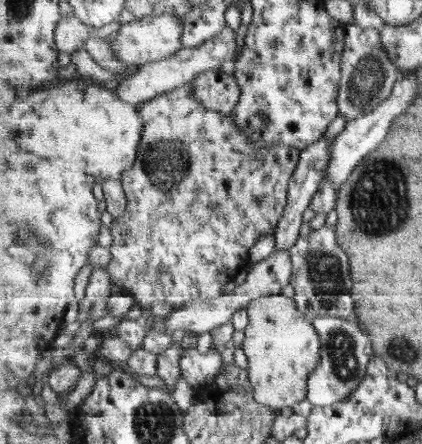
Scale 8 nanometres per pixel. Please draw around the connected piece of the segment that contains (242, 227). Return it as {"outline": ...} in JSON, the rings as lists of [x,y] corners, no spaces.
{"outline":[[[188,82],[168,93],[164,93],[142,104],[141,117],[145,122],[143,137],[139,146],[139,153],[135,165],[128,170],[120,180],[123,182],[127,197],[126,212],[113,220],[110,227],[114,242],[111,246],[112,261],[108,270],[116,287],[128,290],[136,304],[147,307],[152,302],[170,302],[176,308],[184,307],[194,299],[214,300],[224,294],[224,286],[234,280],[234,276],[250,262],[252,247],[263,237],[276,233],[280,220],[289,204],[289,186],[295,174],[296,167],[302,157],[302,151],[288,145],[257,146],[251,138],[243,134],[243,130],[235,123],[233,115],[224,114],[216,110],[209,110],[193,93],[193,84]]]}

